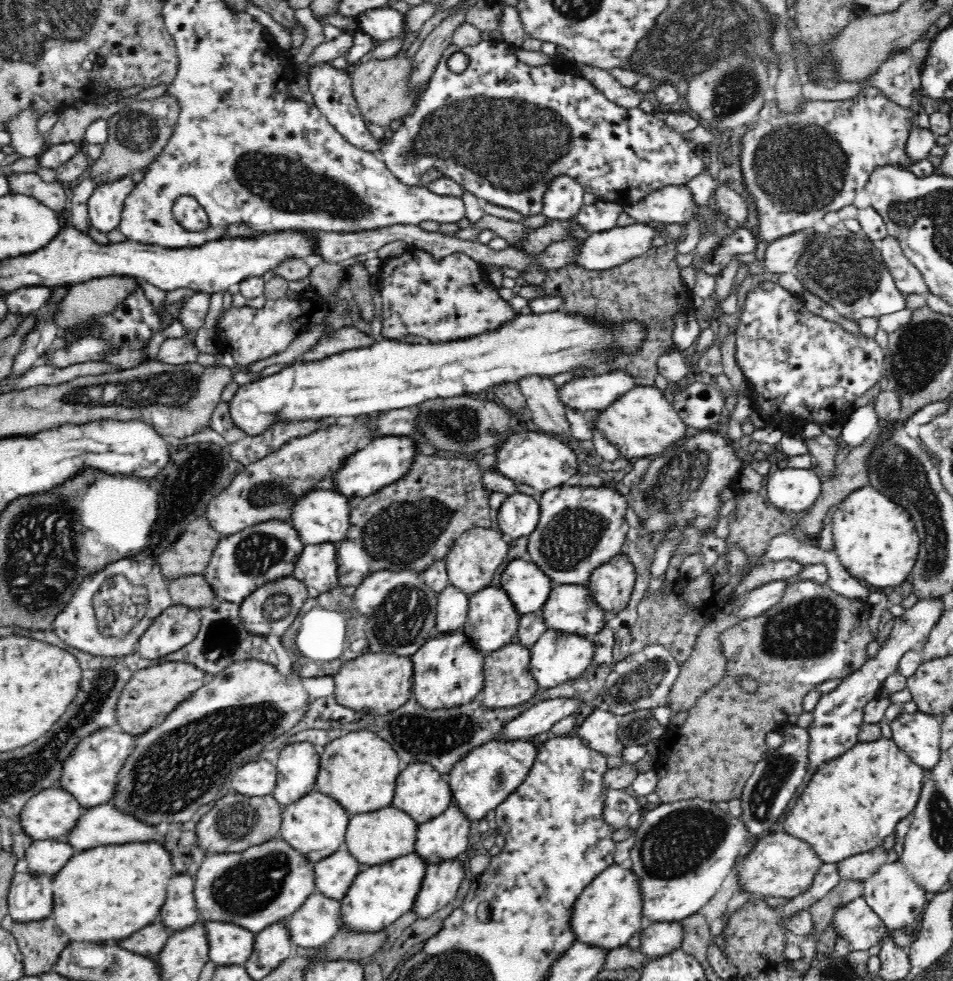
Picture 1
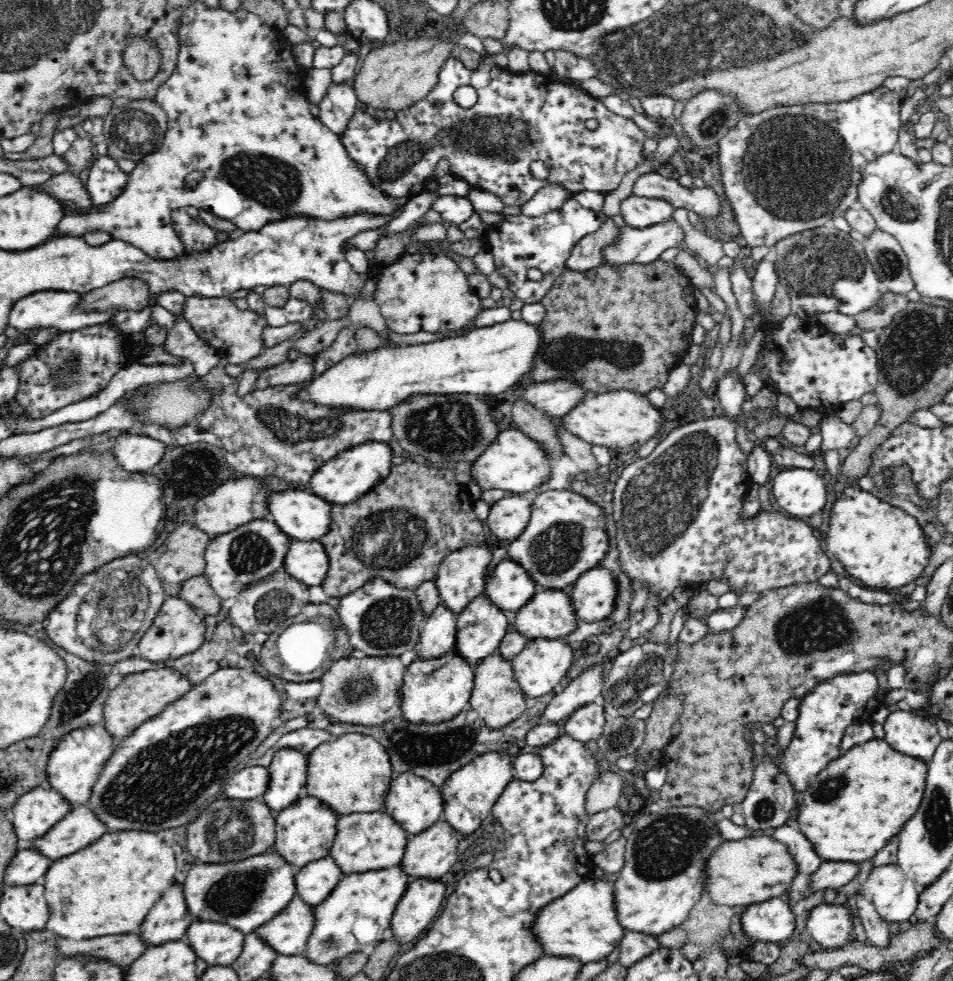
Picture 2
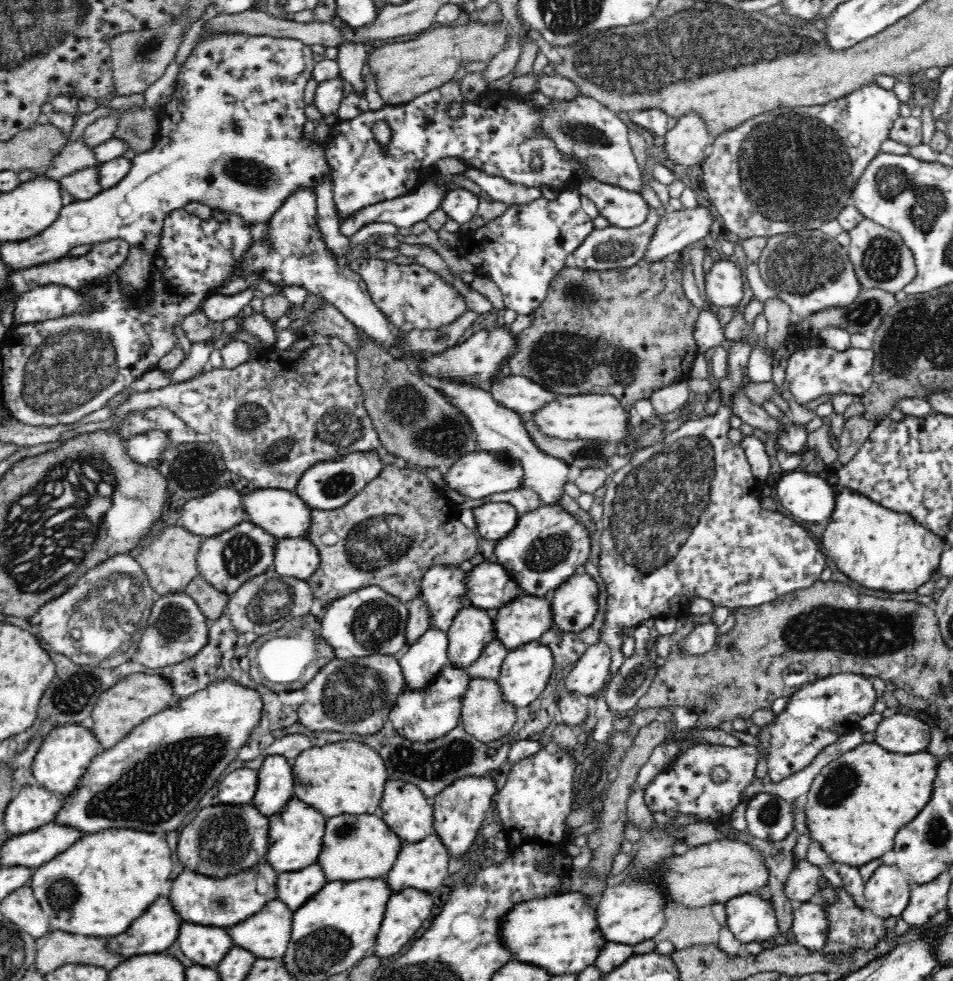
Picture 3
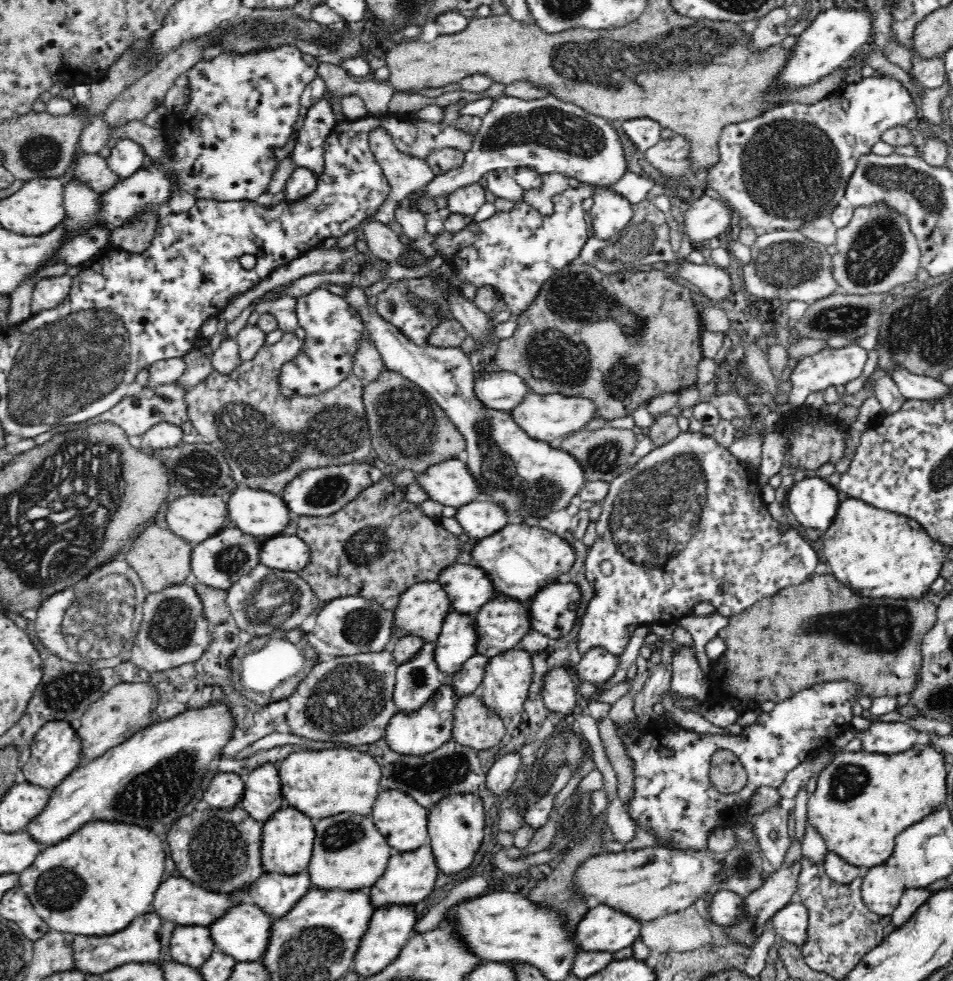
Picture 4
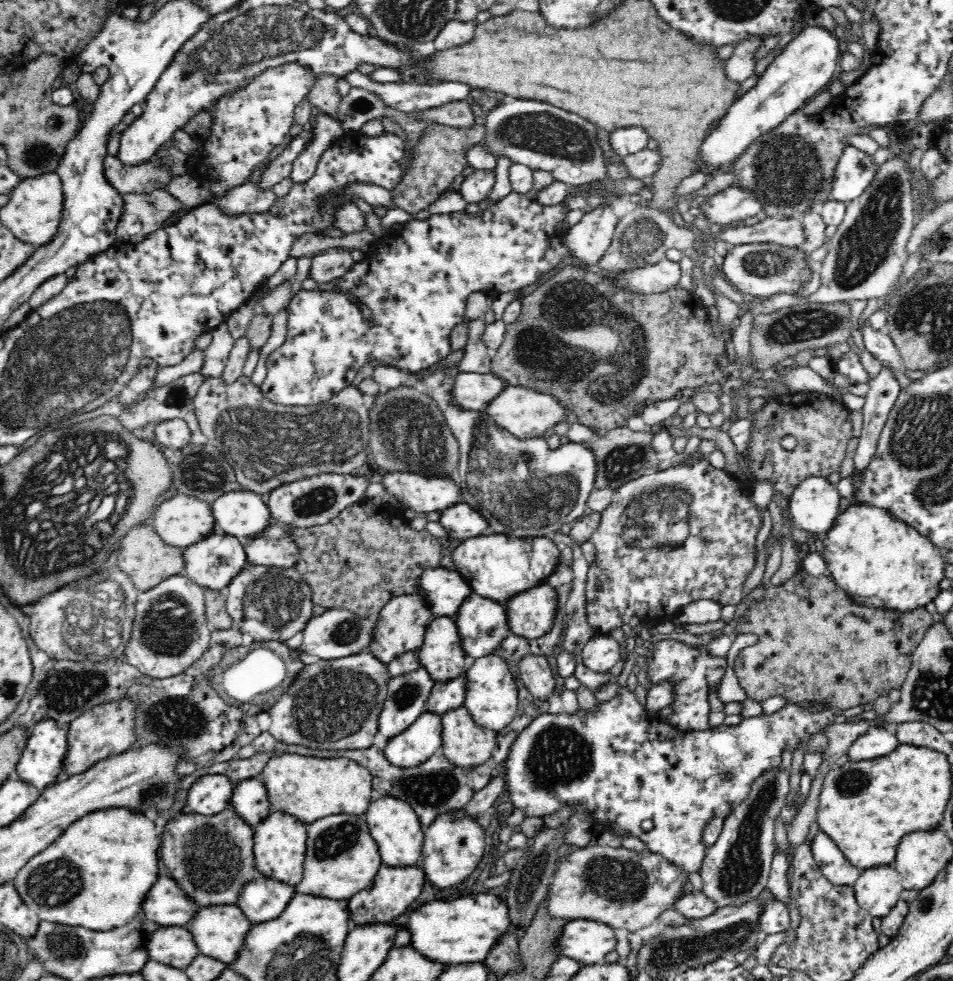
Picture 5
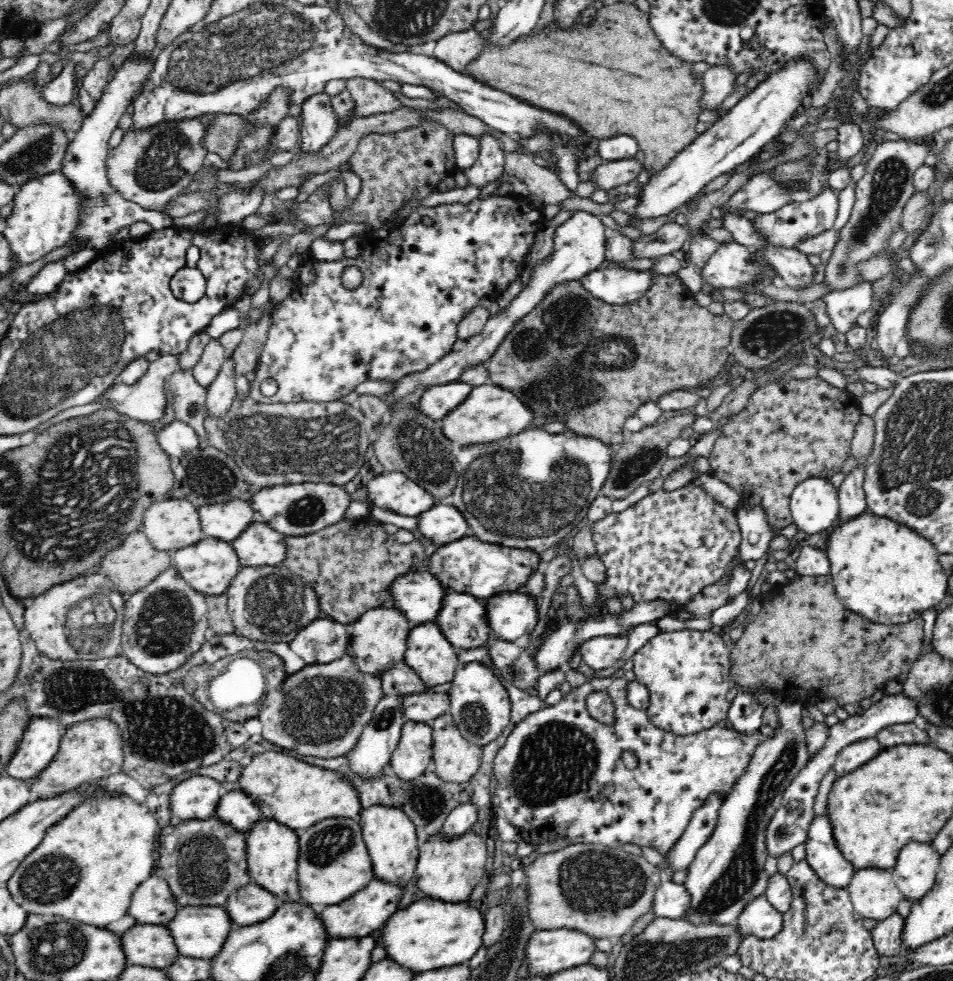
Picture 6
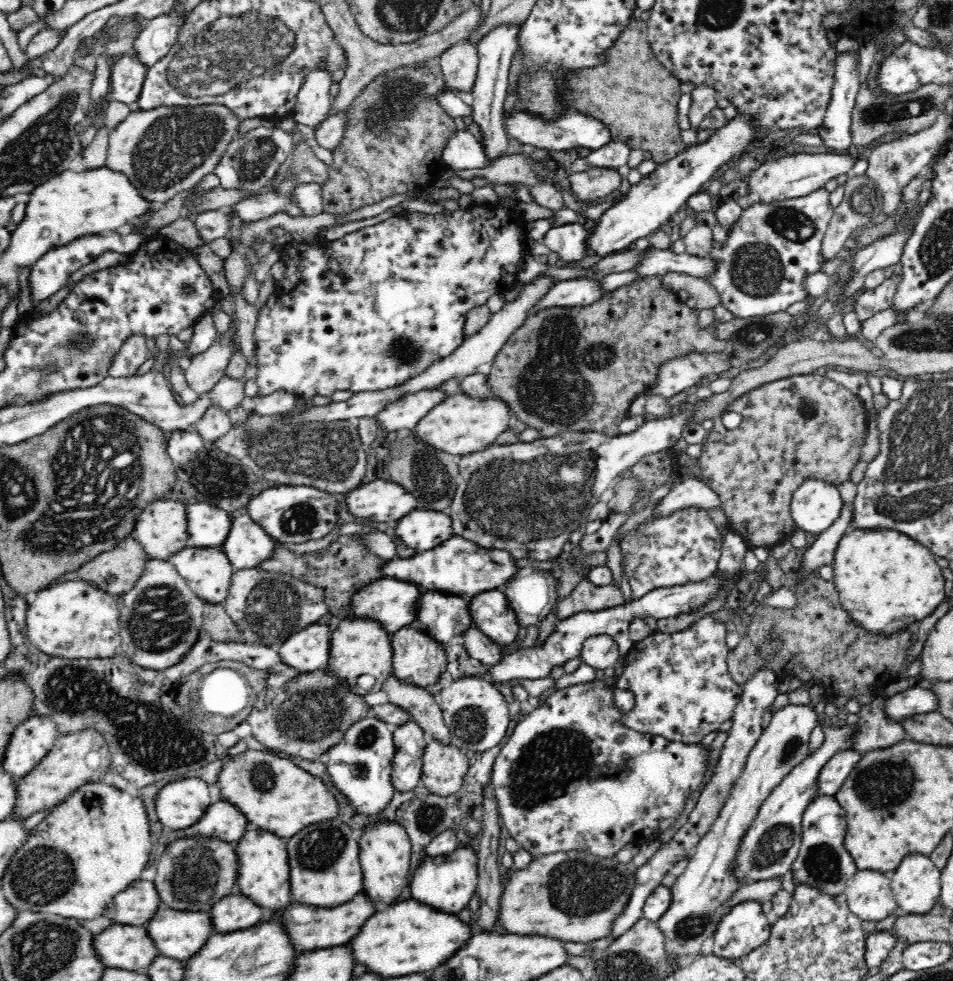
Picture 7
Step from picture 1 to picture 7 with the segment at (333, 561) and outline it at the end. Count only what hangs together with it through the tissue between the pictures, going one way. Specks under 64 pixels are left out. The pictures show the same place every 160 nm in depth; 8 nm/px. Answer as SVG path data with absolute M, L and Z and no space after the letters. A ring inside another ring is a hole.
M233 514L232 530L220 546L238 571L258 567L274 554L276 539L246 514Z

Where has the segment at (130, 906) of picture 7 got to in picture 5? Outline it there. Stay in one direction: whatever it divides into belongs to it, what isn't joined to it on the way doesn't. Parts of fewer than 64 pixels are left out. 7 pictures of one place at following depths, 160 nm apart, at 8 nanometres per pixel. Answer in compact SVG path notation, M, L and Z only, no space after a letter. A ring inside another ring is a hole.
M162 876L144 902L144 914L148 920L162 927L184 927L192 923L201 907L204 906L188 896L174 878Z

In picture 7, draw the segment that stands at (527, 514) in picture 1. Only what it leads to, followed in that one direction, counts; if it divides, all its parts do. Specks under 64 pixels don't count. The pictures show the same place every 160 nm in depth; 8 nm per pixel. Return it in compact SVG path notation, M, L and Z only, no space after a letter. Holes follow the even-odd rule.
M418 508L397 521L394 534L416 553L430 550L455 535L450 515Z

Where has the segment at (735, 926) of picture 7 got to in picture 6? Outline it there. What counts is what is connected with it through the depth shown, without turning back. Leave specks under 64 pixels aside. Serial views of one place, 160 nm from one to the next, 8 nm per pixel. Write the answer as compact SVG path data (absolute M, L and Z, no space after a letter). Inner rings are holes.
M763 894L747 904L737 922L745 938L756 936L761 941L776 936L784 919L783 912L776 910Z

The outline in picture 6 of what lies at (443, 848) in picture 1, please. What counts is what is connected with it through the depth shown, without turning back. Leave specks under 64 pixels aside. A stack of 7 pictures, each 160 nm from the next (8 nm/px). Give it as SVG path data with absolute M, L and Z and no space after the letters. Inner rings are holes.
M375 877L366 888L356 892L354 896L332 906L320 908L320 915L324 919L324 927L333 938L348 938L369 935L372 930L381 930L384 924L391 920L392 914L396 914L400 909L400 902L404 898L404 886L388 881L384 877Z

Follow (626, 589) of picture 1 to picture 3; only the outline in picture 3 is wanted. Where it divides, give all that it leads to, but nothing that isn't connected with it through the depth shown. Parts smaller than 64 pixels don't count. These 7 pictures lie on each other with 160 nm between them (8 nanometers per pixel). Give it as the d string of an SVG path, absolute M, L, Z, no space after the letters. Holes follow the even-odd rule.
M575 573L570 576L568 582L560 584L549 597L557 628L580 632L596 620L600 584L592 575Z

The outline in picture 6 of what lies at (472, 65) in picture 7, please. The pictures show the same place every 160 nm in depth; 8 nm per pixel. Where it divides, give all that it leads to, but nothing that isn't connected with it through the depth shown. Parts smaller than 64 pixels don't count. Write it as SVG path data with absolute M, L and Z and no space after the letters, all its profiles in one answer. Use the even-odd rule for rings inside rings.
M474 27L449 32L437 40L433 54L456 71L466 74L465 66L480 52L481 42L481 34Z

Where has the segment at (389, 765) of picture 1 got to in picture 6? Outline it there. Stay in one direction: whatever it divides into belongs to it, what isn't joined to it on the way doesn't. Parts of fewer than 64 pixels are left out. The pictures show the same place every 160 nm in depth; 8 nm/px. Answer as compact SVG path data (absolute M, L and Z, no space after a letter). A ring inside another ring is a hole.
M266 751L253 756L240 774L240 790L255 798L262 809L262 819L276 819L296 830L310 828L332 817L358 818L362 810L360 792L350 776L305 763L283 751Z

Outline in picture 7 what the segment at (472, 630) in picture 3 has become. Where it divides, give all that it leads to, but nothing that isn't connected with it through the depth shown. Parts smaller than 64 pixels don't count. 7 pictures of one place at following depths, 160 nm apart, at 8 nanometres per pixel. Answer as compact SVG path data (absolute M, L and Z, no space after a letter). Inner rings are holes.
M402 627L392 635L395 676L415 686L432 687L448 667L444 645L422 629Z

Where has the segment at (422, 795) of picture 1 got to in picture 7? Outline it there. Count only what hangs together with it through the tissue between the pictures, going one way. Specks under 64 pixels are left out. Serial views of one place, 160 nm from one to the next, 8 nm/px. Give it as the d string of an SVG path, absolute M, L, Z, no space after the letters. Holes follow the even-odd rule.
M376 818L362 830L359 845L366 895L376 898L378 903L386 907L392 900L397 900L402 890L409 886L410 854L412 854L410 835L400 821Z

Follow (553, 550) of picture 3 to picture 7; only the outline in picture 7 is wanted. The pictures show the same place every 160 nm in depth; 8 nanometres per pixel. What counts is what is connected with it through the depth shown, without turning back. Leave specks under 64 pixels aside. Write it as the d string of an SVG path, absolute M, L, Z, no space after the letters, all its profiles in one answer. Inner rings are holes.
M455 534L450 540L430 550L416 553L413 557L390 559L384 566L382 576L414 581L426 591L472 598L508 584L519 570L516 559L504 549L487 549Z

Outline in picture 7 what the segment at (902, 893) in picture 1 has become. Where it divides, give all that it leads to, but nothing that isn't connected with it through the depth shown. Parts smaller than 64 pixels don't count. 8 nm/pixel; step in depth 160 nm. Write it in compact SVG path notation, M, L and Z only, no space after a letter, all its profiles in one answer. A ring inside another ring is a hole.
M857 870L843 892L852 912L862 920L878 922L900 910L892 892L890 877L875 870Z

